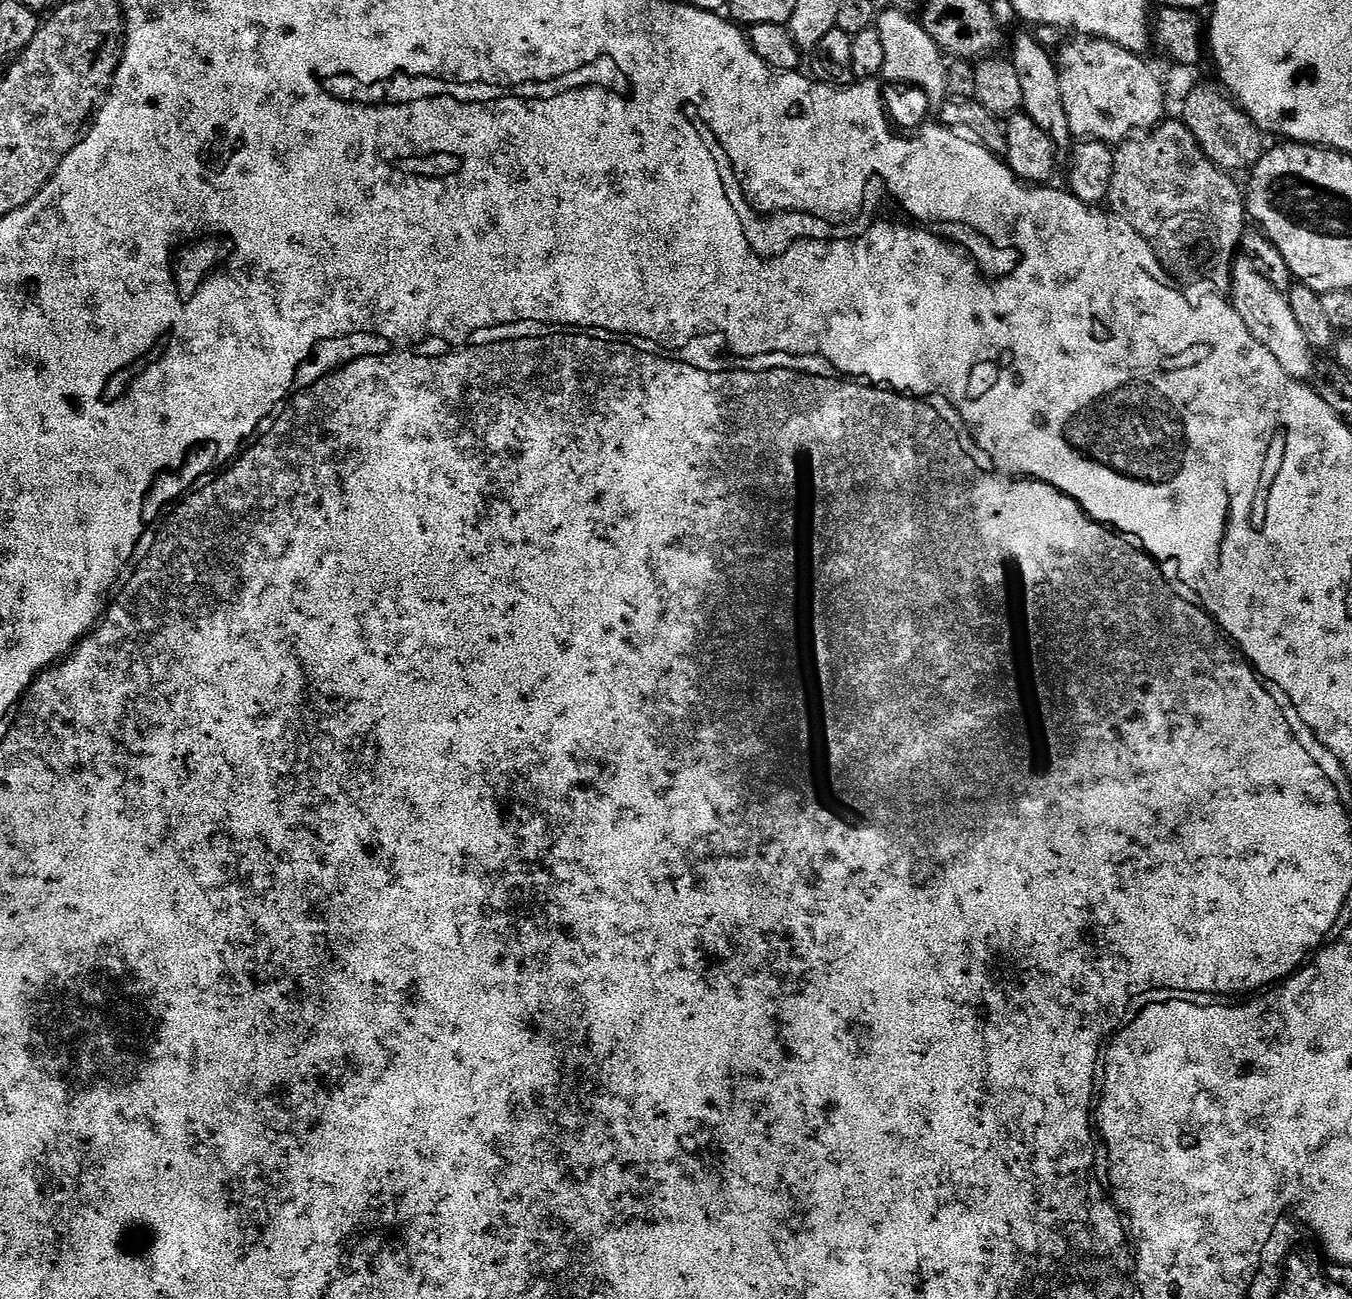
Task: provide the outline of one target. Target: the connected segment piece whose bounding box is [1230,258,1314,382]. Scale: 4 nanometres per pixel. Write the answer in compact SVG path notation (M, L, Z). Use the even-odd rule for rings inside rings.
M1247 258L1237 259L1233 263L1231 288L1230 303L1242 318L1242 322L1246 322L1246 330L1250 330L1250 334L1254 334L1254 338L1262 342L1262 346L1266 346L1270 354L1274 354L1278 366L1286 370L1289 378L1301 382L1307 381L1312 375L1314 352L1309 348L1306 337L1302 334L1293 311L1290 310L1287 295L1270 286L1270 282L1266 282L1266 278L1262 278L1262 274L1254 270L1254 266Z

